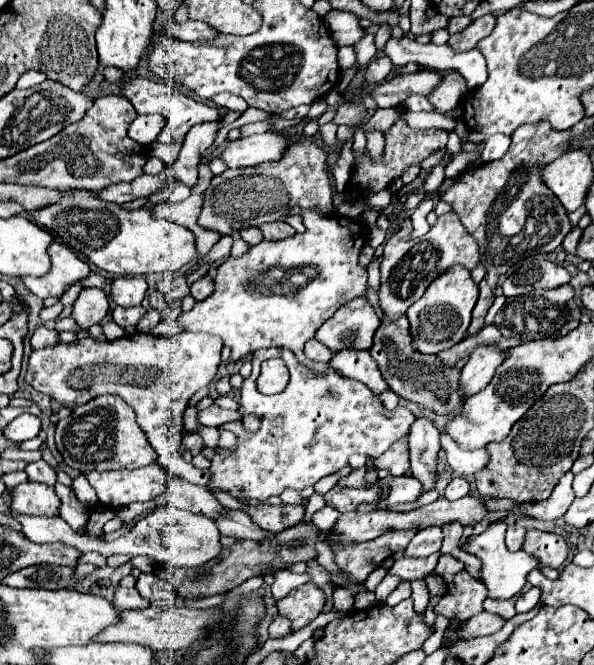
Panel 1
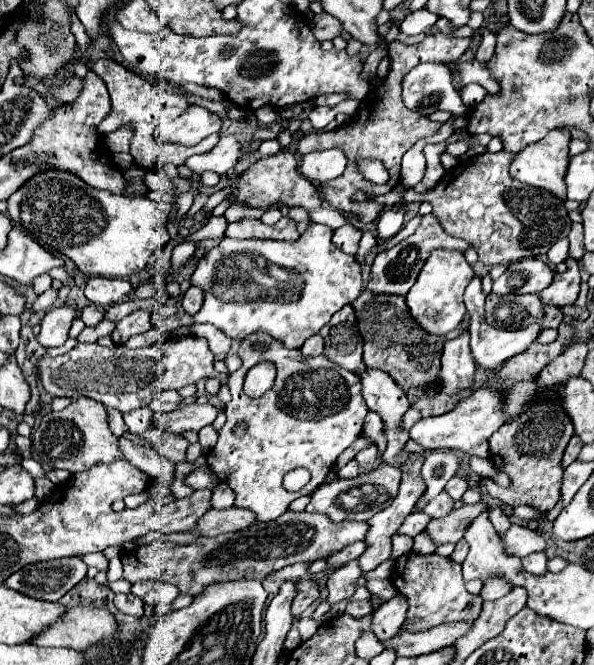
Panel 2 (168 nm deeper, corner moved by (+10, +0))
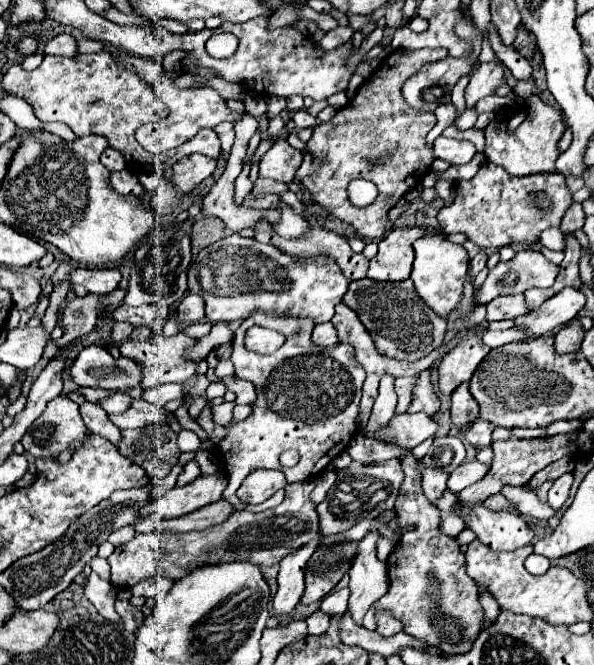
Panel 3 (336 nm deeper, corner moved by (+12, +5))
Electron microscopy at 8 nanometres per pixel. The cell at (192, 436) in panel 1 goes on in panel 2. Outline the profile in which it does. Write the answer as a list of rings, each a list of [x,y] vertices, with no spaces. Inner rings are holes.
[[[148,430],[144,434],[138,434],[140,438],[144,438],[146,442],[152,444],[152,448],[166,460],[170,460],[172,464],[178,464],[184,460],[186,454],[186,446],[188,442],[184,440],[184,436],[180,434],[170,434],[170,432],[162,432],[162,430]]]

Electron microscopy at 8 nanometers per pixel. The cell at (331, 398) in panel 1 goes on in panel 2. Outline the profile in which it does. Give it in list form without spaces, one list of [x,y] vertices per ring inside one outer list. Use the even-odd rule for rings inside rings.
[[[254,332],[254,336],[246,336],[246,340],[240,342],[238,356],[242,366],[232,372],[228,380],[232,392],[232,400],[224,408],[228,422],[218,432],[218,444],[208,454],[208,466],[236,492],[234,506],[252,510],[250,502],[254,502],[252,512],[256,518],[268,522],[286,512],[292,500],[314,492],[324,482],[336,458],[362,434],[366,404],[358,374],[338,368],[338,364],[326,360],[326,356],[306,358],[298,348],[286,348],[280,340],[266,336],[266,332]],[[258,342],[268,344],[268,350],[254,350]],[[264,360],[276,366],[274,386],[260,398],[248,398],[242,392],[244,376],[252,366]],[[238,424],[246,426],[244,436],[234,436],[234,426]],[[298,466],[306,468],[312,478],[300,492],[288,492],[282,486],[282,478],[286,472]],[[248,484],[262,486],[248,488]],[[252,494],[254,500],[250,500]]]

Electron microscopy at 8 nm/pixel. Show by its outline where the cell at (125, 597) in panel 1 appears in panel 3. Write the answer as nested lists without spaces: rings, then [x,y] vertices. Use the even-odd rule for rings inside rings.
[[[116,599],[116,611],[118,611],[118,615],[122,617],[124,625],[128,627],[128,631],[136,633],[136,627],[144,621],[142,611],[140,611],[138,607],[134,607],[134,605],[132,605],[130,601],[126,601],[126,599]]]

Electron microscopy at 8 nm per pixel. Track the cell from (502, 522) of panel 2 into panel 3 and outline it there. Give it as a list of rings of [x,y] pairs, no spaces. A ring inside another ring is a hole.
[[[500,493],[490,495],[490,497],[484,501],[484,507],[490,509],[490,511],[500,511],[500,509],[510,509],[510,511],[514,511],[514,505],[512,505],[504,495],[500,495]]]

